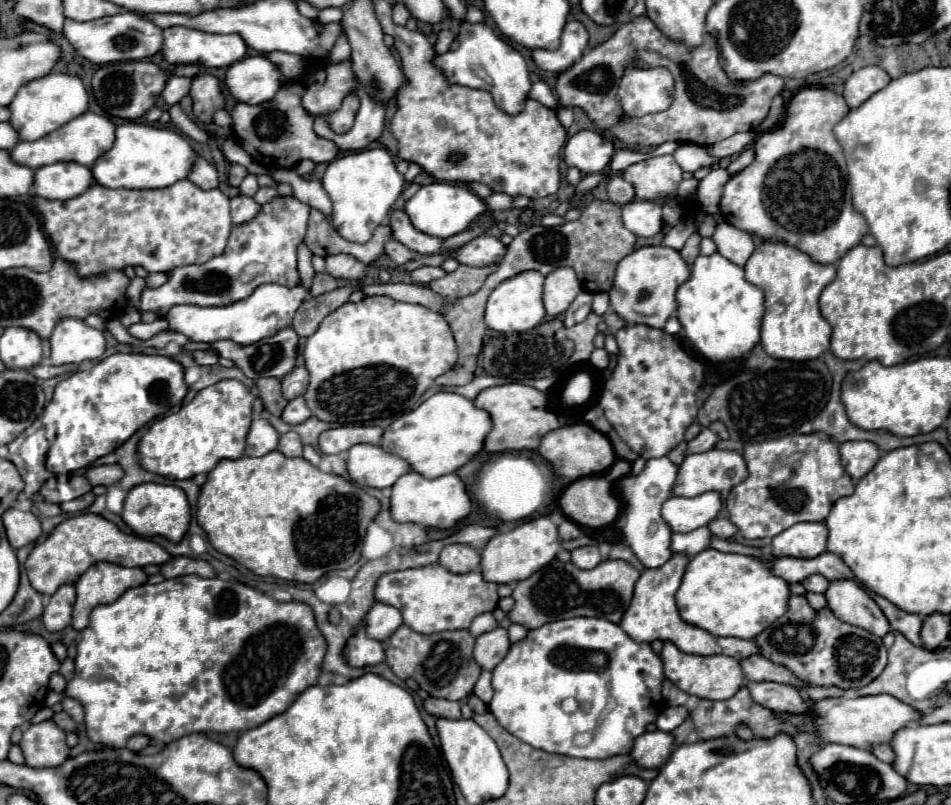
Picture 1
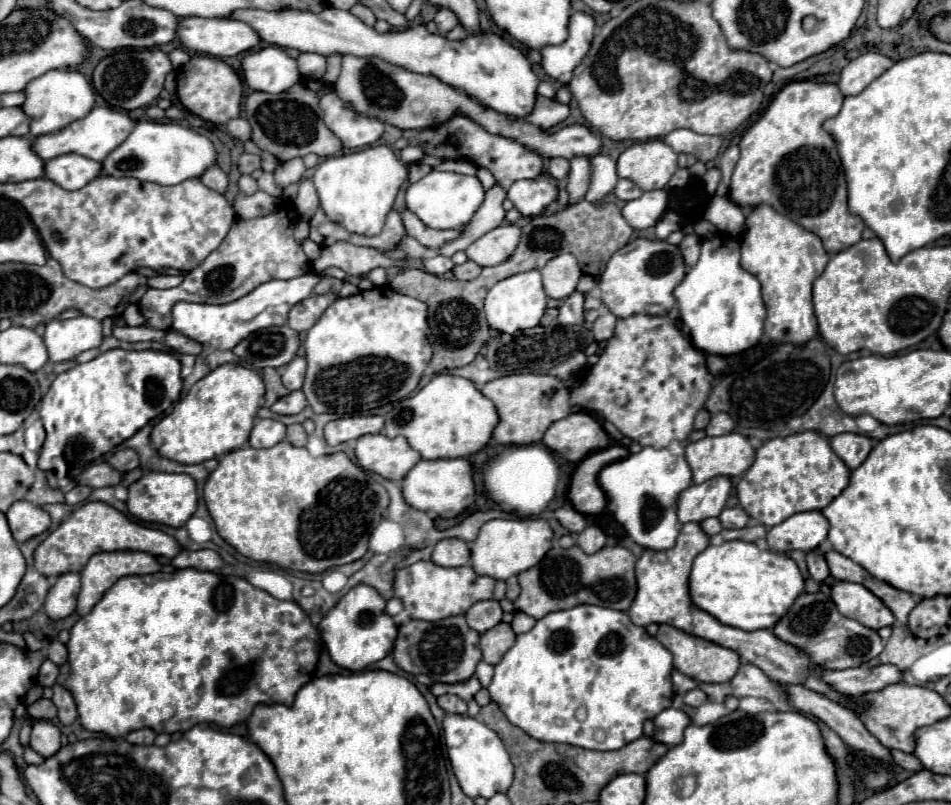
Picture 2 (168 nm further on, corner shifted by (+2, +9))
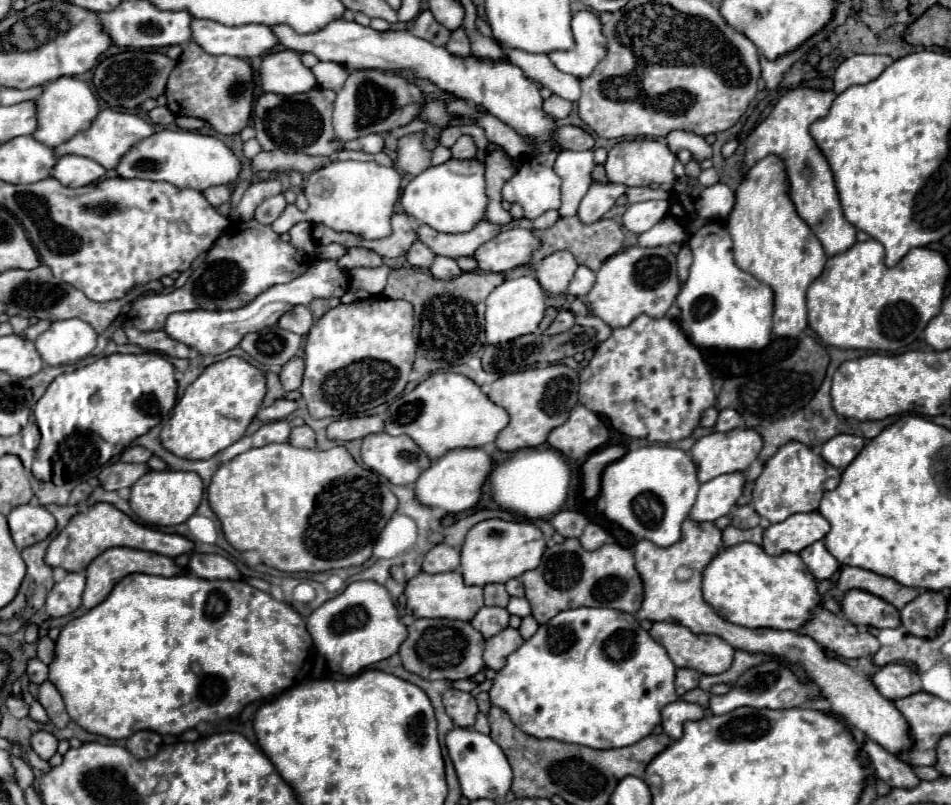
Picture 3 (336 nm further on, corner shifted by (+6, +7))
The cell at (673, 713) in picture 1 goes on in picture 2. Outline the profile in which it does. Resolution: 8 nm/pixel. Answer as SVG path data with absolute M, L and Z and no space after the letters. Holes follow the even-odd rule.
M691 689L689 693L685 693L683 703L691 705L691 707L699 707L699 705L707 703L707 697L705 697L705 693L701 693L701 689Z

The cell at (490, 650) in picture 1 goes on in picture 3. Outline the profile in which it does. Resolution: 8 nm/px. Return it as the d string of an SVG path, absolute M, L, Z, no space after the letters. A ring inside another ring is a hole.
M507 627L505 631L501 631L499 635L495 635L493 639L487 641L487 647L483 653L485 665L493 671L499 671L505 665L505 659L523 643L525 643L525 639L519 635L519 631Z

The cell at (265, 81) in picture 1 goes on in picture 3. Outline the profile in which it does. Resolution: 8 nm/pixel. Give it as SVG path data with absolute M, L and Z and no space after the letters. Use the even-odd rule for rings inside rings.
M277 51L265 55L261 63L261 85L267 93L297 95L317 87L317 79L309 67L301 63L301 53L297 51Z

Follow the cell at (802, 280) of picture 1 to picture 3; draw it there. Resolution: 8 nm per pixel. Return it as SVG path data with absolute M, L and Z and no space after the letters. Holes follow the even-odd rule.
M767 155L743 173L735 191L735 205L727 217L727 229L733 239L735 263L775 291L773 333L797 337L807 327L805 291L821 275L827 255L811 227L795 211L781 157Z

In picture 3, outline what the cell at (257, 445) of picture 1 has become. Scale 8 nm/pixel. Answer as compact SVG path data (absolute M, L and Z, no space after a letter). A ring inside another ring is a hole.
M273 421L265 423L255 435L253 435L253 447L263 447L269 443L285 443L289 439L291 427L287 421Z

